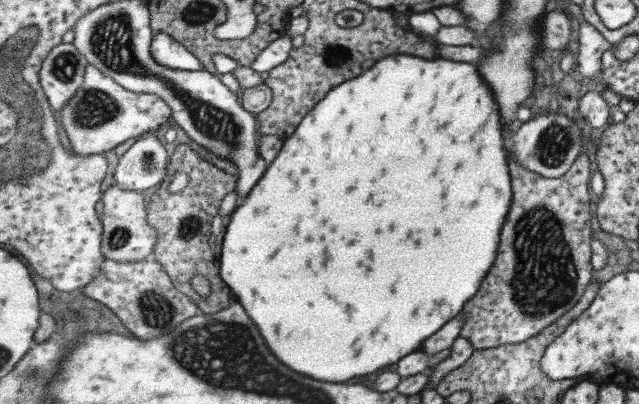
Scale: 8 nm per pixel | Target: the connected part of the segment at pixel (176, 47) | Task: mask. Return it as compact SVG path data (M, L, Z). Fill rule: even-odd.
M165 32L155 35L151 44L152 53L160 65L170 69L202 71L202 62L186 49L181 42Z

